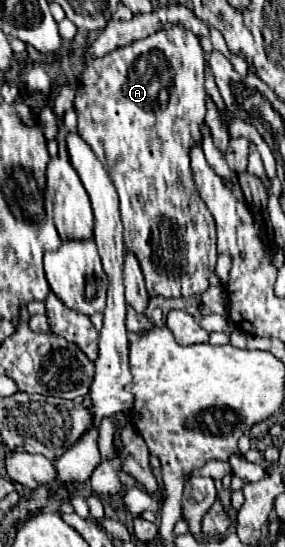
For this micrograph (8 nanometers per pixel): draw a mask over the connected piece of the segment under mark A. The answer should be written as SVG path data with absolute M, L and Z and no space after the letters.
M178 24L148 36L146 42L132 42L104 58L90 60L78 78L74 98L78 132L102 162L120 196L124 244L126 250L138 258L150 296L186 298L202 294L216 266L216 222L196 192L188 156L192 144L202 140L200 126L206 114L204 66L204 50L198 36Z

